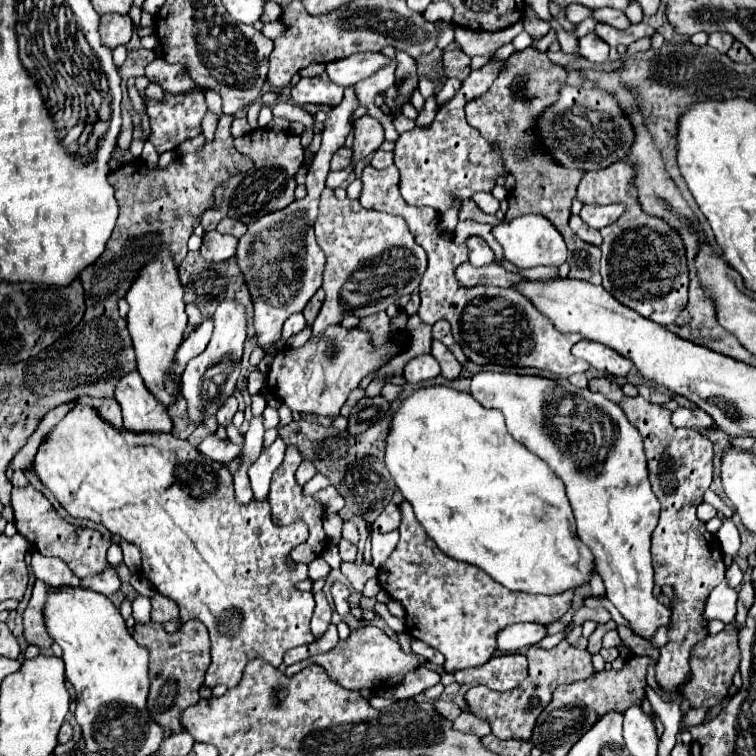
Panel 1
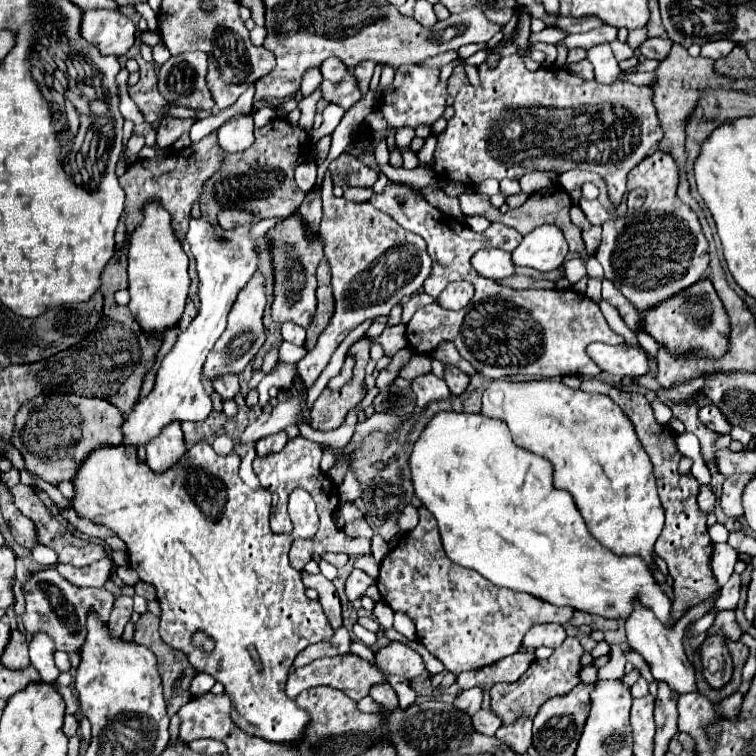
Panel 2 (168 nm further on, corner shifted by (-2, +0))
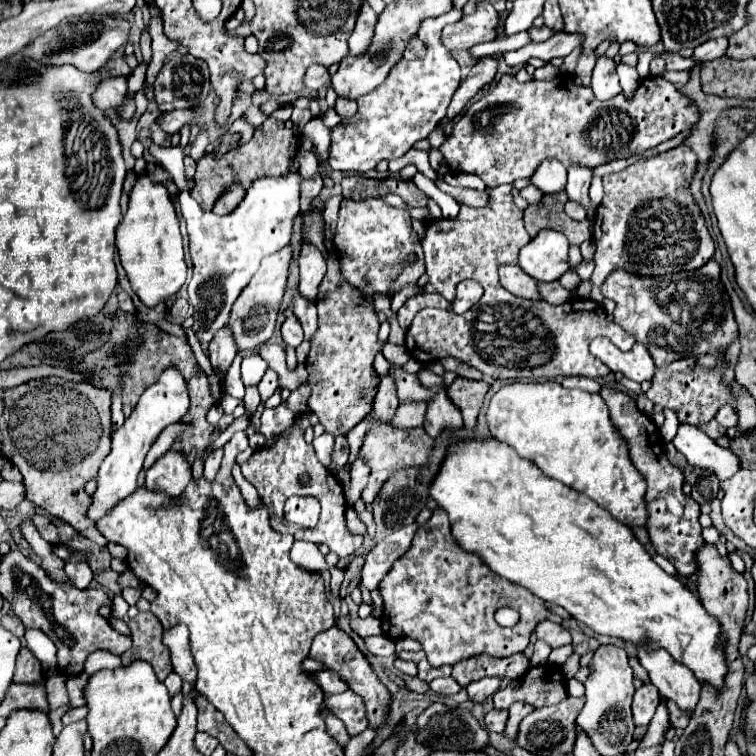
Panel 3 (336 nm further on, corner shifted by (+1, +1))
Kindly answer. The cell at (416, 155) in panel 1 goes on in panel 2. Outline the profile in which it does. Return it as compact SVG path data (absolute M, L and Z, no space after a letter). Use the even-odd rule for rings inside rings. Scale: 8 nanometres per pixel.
M519 53L503 57L495 67L483 61L479 67L479 85L463 85L455 97L455 115L447 121L443 133L439 133L433 171L449 181L477 187L485 179L521 179L531 171L553 171L557 175L583 169L603 177L613 207L621 203L625 195L627 173L657 147L663 137L655 107L651 103L651 89L631 83L615 81L611 85L583 81L565 69L537 69L529 71ZM553 97L561 97L559 105L553 105ZM613 97L619 97L619 107L613 105Z

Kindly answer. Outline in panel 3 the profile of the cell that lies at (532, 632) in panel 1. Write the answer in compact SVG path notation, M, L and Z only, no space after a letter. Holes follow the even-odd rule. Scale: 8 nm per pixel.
M542 620L538 626L536 626L536 636L544 642L548 642L552 648L560 648L560 646L566 646L566 644L572 644L572 636L566 628L562 628L560 624L556 622L550 622L550 620Z

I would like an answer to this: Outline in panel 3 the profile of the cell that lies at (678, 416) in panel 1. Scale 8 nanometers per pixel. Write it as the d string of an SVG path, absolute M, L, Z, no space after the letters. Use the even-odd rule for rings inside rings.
M728 404L728 406L724 406L724 408L716 414L716 420L718 420L722 426L730 428L730 426L736 426L736 424L738 424L738 414L736 414L736 410Z

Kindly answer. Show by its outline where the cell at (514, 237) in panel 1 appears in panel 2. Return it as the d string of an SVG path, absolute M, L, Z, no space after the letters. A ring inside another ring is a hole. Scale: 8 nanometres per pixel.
M543 225L527 233L511 255L515 265L533 267L537 271L553 271L561 267L567 255L567 241L559 227Z

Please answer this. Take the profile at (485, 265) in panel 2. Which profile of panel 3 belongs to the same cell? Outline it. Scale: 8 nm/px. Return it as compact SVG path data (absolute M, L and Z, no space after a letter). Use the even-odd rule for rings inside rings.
M504 264L500 266L500 282L502 286L512 292L518 298L528 298L528 300L542 300L540 292L538 292L538 284L536 280L528 278L528 274L520 268L520 266L510 266Z

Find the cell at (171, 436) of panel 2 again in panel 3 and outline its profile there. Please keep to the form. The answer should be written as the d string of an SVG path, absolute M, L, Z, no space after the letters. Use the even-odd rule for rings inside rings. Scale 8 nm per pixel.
M178 452L164 454L146 472L146 488L160 490L170 498L178 498L186 490L190 480L192 472L188 468L188 460L184 460Z

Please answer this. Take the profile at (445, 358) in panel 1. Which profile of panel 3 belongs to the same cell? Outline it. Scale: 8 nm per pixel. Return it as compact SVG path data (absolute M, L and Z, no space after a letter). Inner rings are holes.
M456 378L456 382L452 386L448 386L448 390L446 390L448 398L452 398L456 408L462 412L462 418L464 418L464 424L468 430L476 428L476 418L484 404L484 396L486 396L488 388L490 388L490 384L484 380L476 382L476 380Z

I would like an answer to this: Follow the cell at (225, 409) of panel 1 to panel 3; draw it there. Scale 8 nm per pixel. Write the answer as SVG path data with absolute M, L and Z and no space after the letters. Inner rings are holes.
M224 326L222 330L216 332L212 342L208 344L208 354L210 354L212 366L218 366L218 370L222 374L226 374L234 356L238 354L236 342L232 342L232 330L228 330L228 326Z

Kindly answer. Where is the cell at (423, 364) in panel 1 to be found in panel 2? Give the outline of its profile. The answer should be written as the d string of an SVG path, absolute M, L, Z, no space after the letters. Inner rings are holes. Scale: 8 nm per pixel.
M425 373L425 375L415 377L411 381L411 389L417 395L417 405L419 407L427 407L431 401L445 399L451 393L447 383L441 377L433 375L433 373Z

